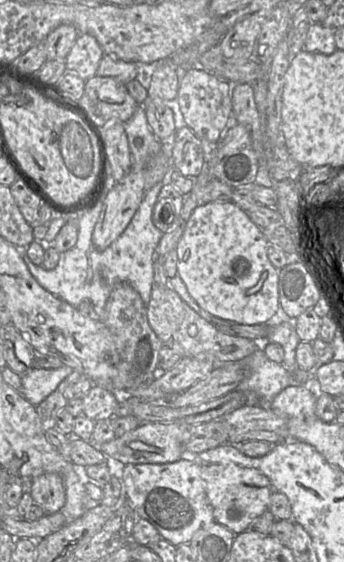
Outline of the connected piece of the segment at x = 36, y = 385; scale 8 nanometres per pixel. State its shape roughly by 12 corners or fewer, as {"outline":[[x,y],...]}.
{"outline":[[33,368],[21,375],[21,394],[34,406],[73,371]]}

